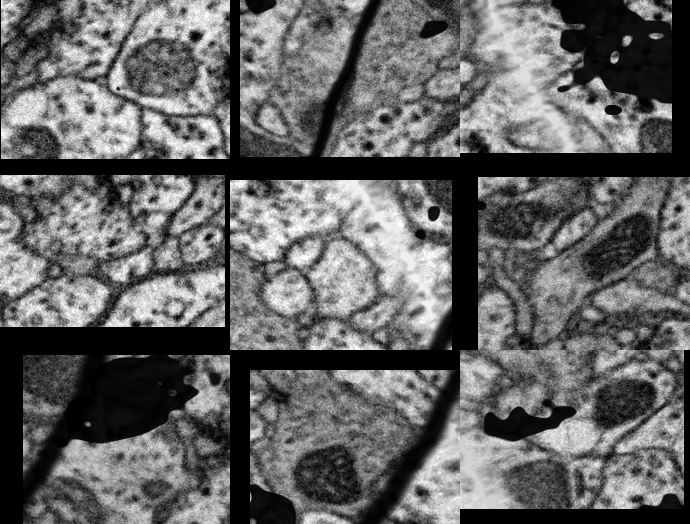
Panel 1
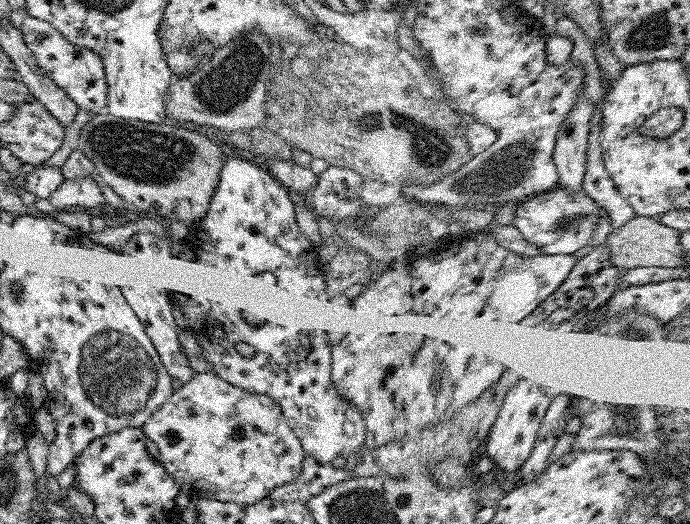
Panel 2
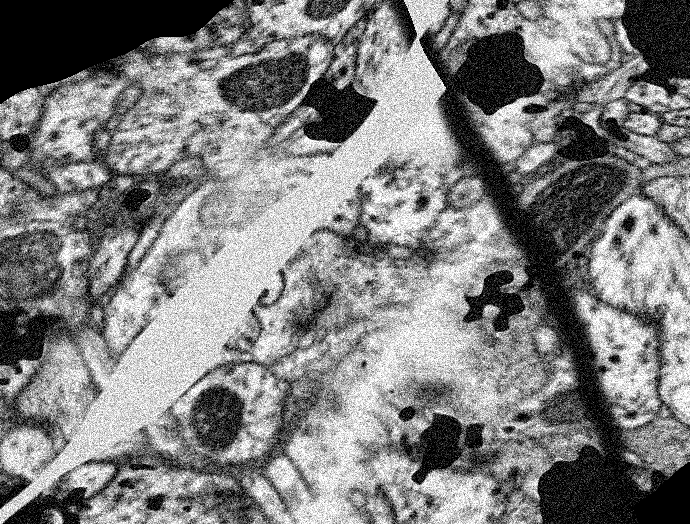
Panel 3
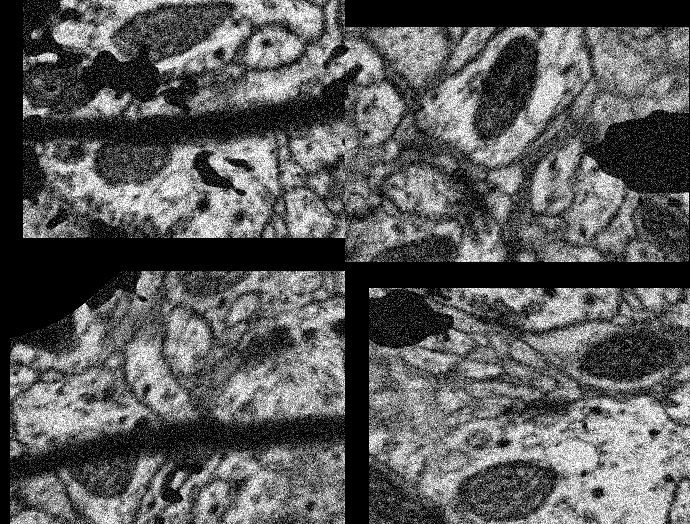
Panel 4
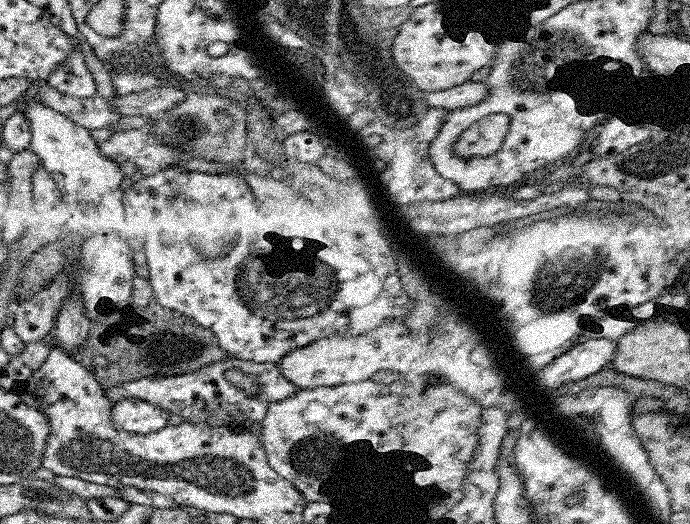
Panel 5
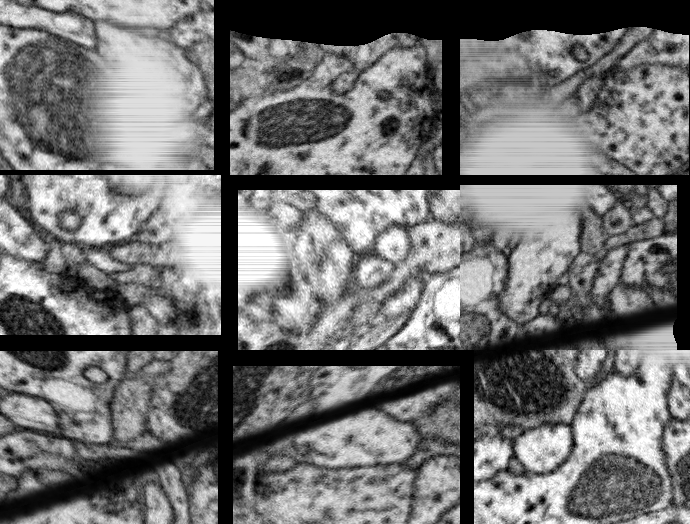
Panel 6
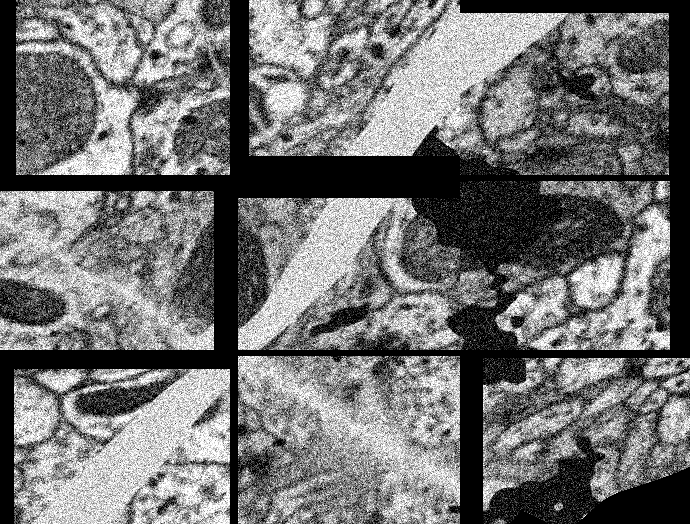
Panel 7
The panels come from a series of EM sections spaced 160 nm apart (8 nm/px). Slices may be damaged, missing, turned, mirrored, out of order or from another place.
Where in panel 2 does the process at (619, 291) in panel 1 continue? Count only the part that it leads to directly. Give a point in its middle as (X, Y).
(72, 192)

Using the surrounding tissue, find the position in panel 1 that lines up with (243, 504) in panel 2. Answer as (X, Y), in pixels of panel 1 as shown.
(64, 191)

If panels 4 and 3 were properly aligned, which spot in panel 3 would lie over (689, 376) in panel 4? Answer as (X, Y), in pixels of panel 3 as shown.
(620, 214)

